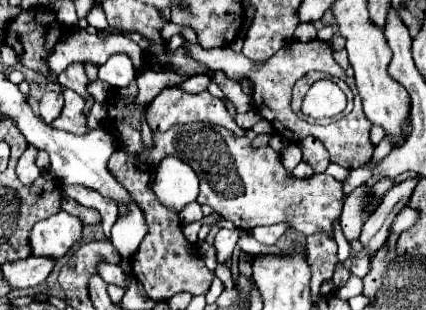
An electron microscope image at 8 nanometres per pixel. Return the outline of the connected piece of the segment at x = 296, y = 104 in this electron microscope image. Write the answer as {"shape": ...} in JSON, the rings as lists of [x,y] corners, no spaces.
{"shape":[[[307,73],[295,87],[293,87],[293,101],[291,101],[291,107],[293,107],[293,111],[295,111],[295,115],[300,119],[303,119],[309,123],[318,123],[320,125],[328,125],[333,121],[341,119],[340,114],[337,117],[332,117],[331,119],[327,119],[327,122],[312,122],[311,117],[307,117],[301,113],[301,101],[303,101],[303,97],[305,97],[305,93],[309,91],[309,87],[317,81],[317,79],[325,79],[325,77],[329,77],[329,75],[325,75],[325,73]]]}

